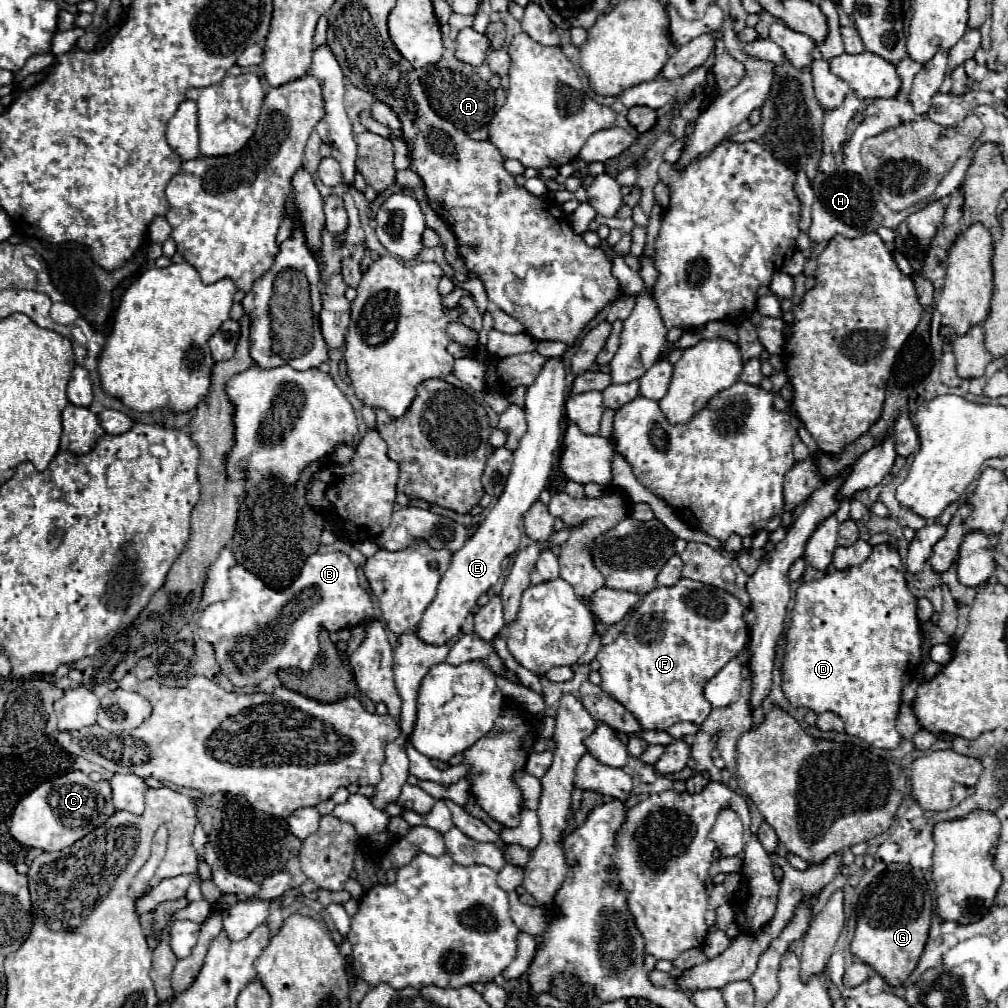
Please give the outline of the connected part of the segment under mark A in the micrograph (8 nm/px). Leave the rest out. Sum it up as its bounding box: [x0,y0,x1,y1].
[420,37,494,133]

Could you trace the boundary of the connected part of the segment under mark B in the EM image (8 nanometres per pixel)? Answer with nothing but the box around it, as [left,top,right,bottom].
[198,551,374,689]

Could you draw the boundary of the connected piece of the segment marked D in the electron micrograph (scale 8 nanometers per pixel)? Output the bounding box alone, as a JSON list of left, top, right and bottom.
[782,543,922,749]

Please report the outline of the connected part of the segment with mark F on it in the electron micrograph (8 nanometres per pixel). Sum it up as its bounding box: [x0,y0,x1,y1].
[596,579,748,731]

